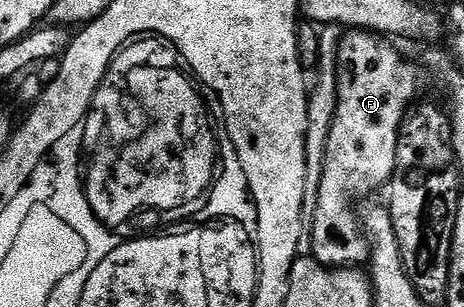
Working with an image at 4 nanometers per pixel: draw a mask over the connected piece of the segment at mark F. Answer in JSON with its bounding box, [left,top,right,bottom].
[311,34,421,268]

